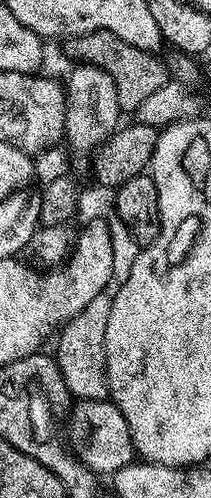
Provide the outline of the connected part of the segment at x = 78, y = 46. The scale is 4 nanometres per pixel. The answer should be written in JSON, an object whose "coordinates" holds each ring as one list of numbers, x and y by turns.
{"coordinates":[[95,30,76,38,68,38,66,51,72,60,102,68,102,72,106,72,106,76,114,80,118,88,118,104,124,112,136,111,142,100,147,100,154,92,158,92,158,88,162,88,162,84,170,81,166,66,155,53,134,48,134,44,126,44,126,40,118,40,114,32]]}

